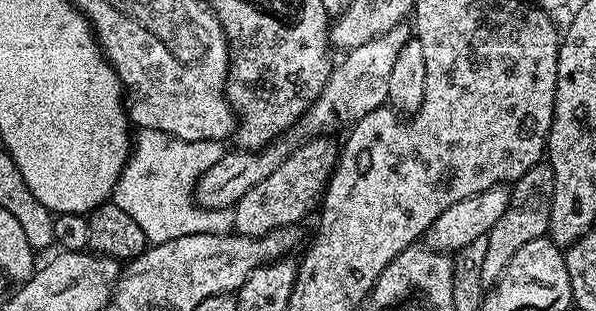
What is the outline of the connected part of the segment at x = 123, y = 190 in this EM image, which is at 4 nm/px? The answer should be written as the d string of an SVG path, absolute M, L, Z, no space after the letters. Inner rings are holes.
M140 128L129 160L114 186L112 200L143 229L147 241L166 241L180 234L228 234L234 230L231 209L208 210L194 200L194 190L205 172L226 153L222 142L184 141L156 129Z

